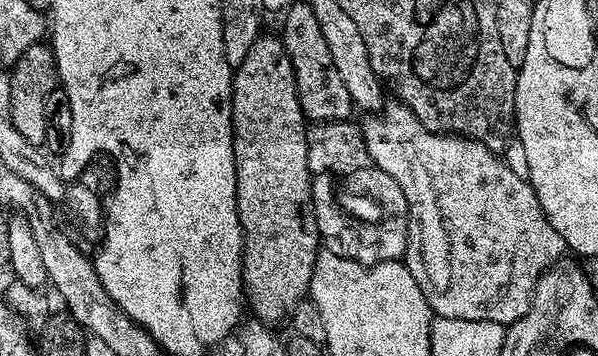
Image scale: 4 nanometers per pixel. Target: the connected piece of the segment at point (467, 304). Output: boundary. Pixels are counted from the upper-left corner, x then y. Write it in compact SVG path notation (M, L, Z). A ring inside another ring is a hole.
M385 103L379 114L369 115L368 118L369 120L363 121L362 124L368 159L375 167L386 170L386 174L390 174L390 178L394 178L394 182L398 182L398 186L402 186L402 190L406 194L408 199L408 245L402 260L408 265L410 274L414 274L414 282L418 282L418 290L422 290L422 294L433 313L436 316L445 316L446 318L498 322L505 326L514 323L518 318L522 318L532 301L532 289L536 279L557 263L563 257L560 255L566 252L565 233L554 230L554 226L550 226L550 222L544 217L544 211L531 184L525 177L514 174L514 170L510 170L510 166L506 166L497 153L496 156L492 153L495 151L489 145L481 143L480 140L471 140L468 136L432 132L426 126L422 126L422 122L418 122L416 115L405 104Z

